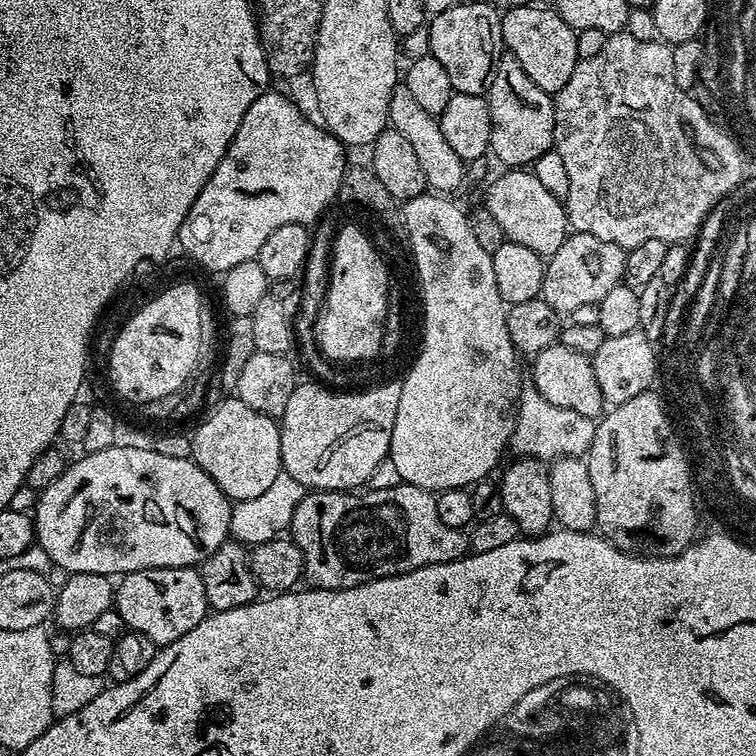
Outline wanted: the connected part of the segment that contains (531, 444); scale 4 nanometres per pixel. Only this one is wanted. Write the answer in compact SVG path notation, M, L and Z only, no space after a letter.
M528 386L520 393L516 409L516 429L512 431L510 448L511 451L516 451L515 455L517 457L535 456L537 460L545 462L558 460L562 456L583 457L592 444L596 426L597 421L593 417L574 414L574 410L562 410L562 406L554 406L550 402L546 402L546 398L542 398L542 394L535 386Z

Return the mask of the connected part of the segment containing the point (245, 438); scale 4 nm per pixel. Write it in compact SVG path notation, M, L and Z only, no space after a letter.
M239 398L224 400L200 425L196 428L196 433L191 433L192 455L196 465L228 495L229 500L235 502L246 498L258 498L258 494L264 493L266 489L278 478L278 474L283 469L282 462L282 442L280 441L280 426L273 417L262 414L258 410L250 410L246 402Z

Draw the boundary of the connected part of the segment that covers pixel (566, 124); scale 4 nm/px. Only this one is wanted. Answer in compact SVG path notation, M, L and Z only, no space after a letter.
M622 31L609 35L606 46L602 51L594 54L594 58L585 60L577 59L574 66L574 74L570 74L570 82L562 86L562 90L555 93L556 125L554 126L554 138L556 139L554 150L562 154L562 163L566 166L566 174L570 178L570 190L566 201L568 223L572 232L585 232L594 234L594 238L602 238L602 242L614 242L625 250L646 242L646 238L658 238L668 245L679 242L691 241L691 236L703 229L704 220L710 214L710 206L719 202L724 196L729 195L744 183L740 173L740 161L736 155L736 149L732 147L726 134L716 130L716 121L704 119L700 108L692 102L686 94L686 87L674 74L673 45L665 44L663 40L643 40L634 38L629 32Z

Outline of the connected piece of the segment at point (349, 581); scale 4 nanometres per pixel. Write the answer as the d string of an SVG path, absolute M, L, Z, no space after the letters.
M403 482L386 490L369 487L367 490L347 492L309 491L294 510L290 536L304 555L307 583L330 590L362 586L371 580L406 574L422 566L454 562L470 552L469 533L462 528L446 526L442 518L438 518L436 496L426 488Z

